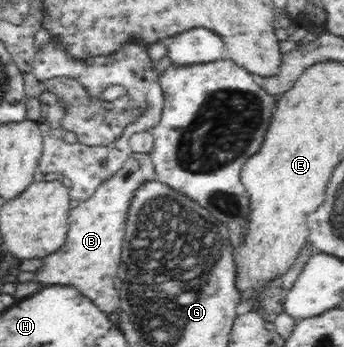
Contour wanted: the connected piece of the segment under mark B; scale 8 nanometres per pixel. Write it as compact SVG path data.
M131 154L124 167L109 180L103 181L94 195L80 202L70 211L67 239L55 253L42 258L43 267L35 272L38 283L45 285L67 285L80 291L93 301L101 311L119 311L118 289L113 279L117 277L124 242L125 224L129 205L135 190L148 181L157 180L157 172L150 154Z

